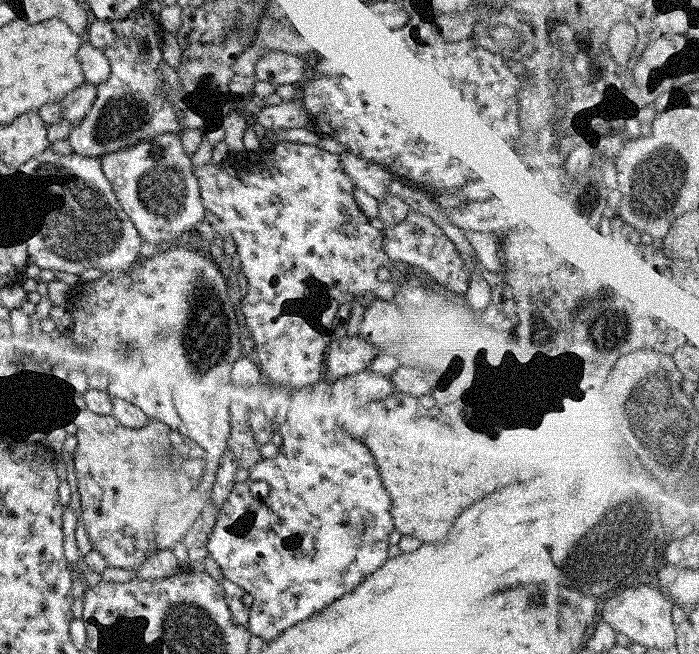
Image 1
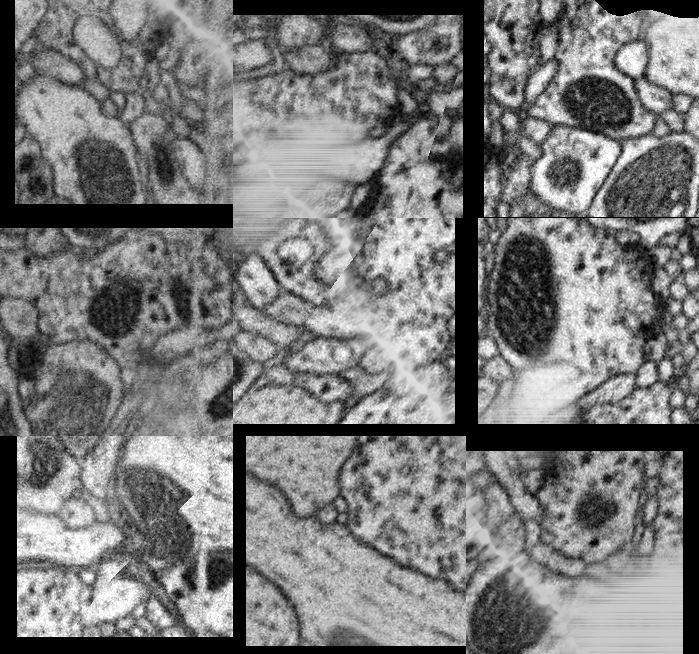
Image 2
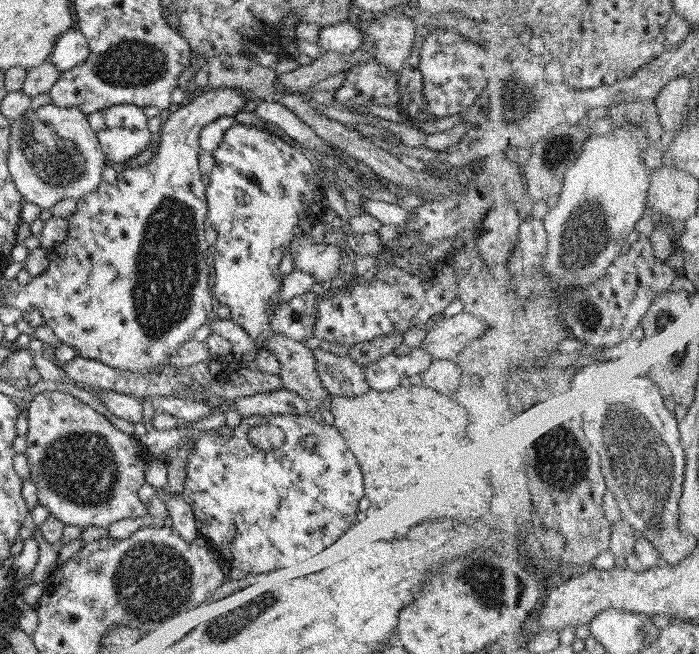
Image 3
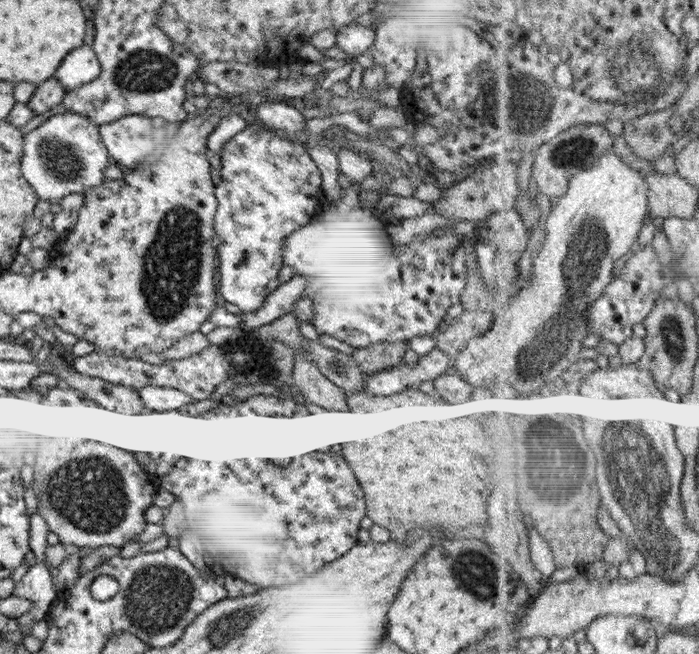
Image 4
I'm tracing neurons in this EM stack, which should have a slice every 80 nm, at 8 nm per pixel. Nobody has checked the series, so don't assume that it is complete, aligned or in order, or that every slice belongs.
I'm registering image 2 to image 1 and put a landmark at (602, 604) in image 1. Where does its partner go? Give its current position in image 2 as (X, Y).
(152, 581)

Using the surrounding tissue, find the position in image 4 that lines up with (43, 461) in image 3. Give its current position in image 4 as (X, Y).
(51, 486)

